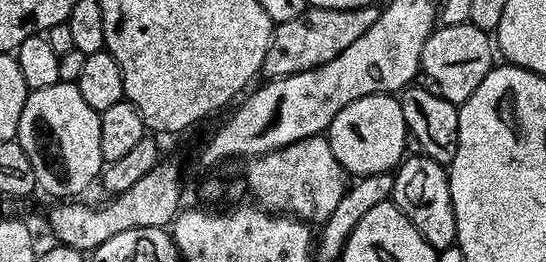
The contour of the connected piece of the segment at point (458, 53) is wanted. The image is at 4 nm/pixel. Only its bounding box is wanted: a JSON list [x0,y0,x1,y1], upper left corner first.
[420,23,494,107]

